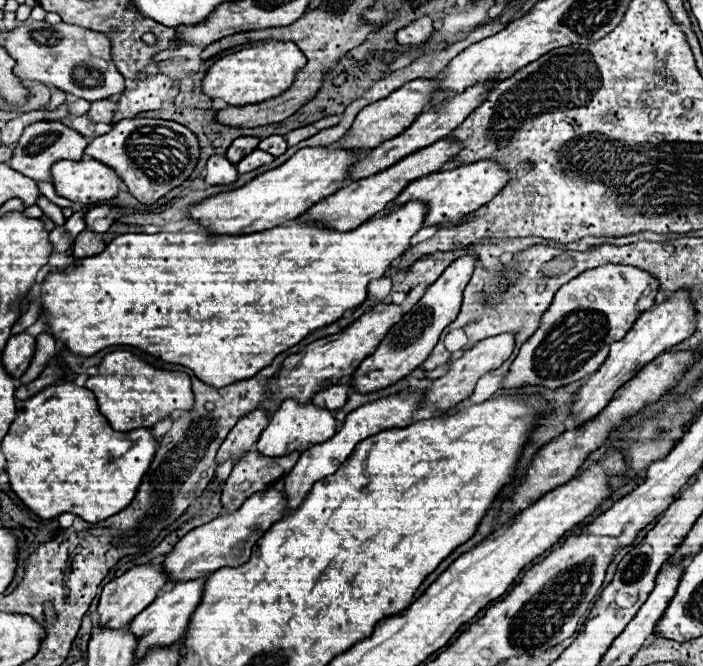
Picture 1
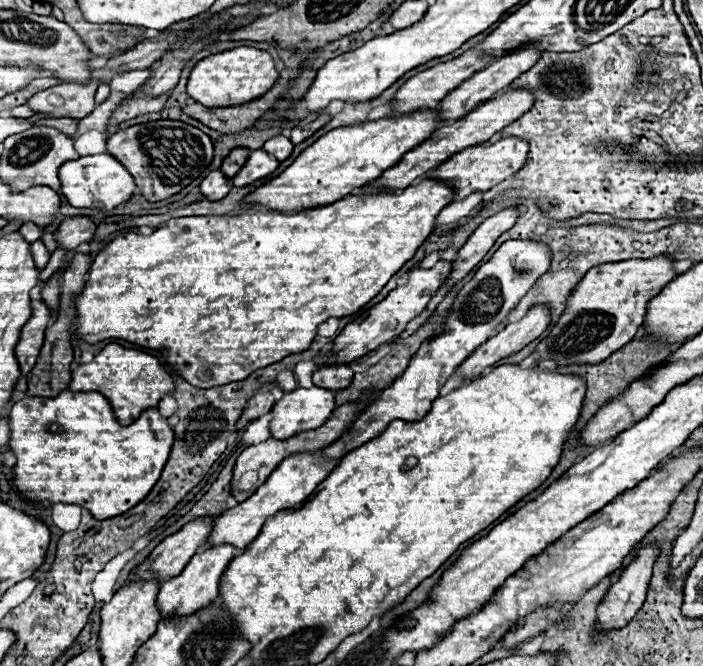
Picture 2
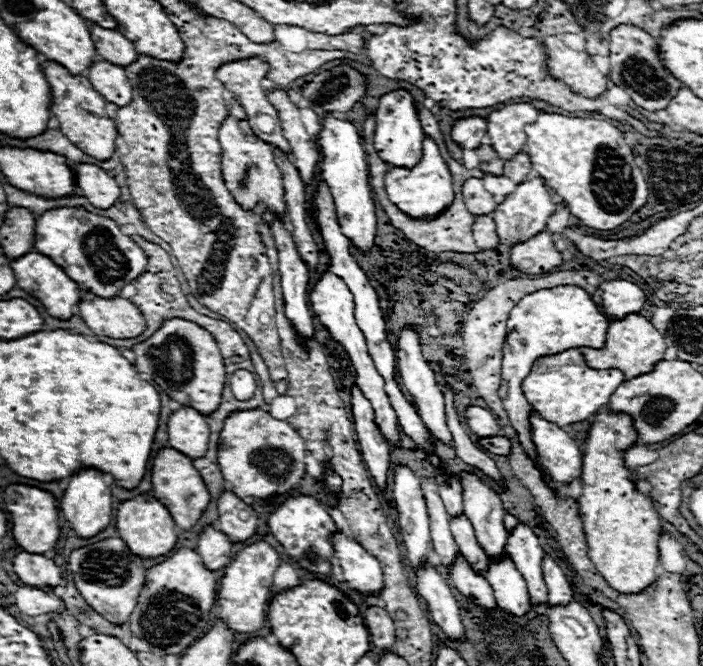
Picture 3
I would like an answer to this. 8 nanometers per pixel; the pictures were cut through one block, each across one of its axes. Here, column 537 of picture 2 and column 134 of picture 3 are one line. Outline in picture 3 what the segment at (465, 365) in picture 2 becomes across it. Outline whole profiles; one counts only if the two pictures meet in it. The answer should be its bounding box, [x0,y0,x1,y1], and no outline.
[78,292,146,338]

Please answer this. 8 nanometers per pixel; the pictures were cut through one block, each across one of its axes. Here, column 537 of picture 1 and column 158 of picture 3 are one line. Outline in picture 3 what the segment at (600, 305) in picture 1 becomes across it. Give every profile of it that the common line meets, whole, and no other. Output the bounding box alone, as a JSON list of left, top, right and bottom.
[134,320,226,416]

